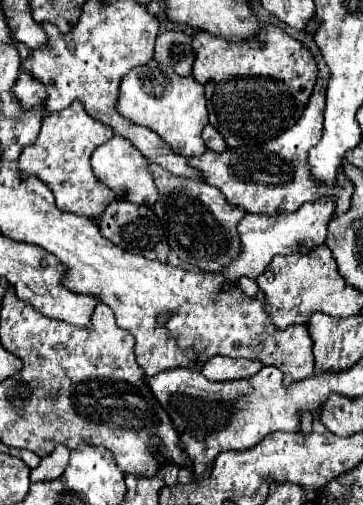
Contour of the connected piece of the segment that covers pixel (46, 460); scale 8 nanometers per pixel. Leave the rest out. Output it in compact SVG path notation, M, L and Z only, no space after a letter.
M66 446L54 448L54 452L50 452L50 456L44 456L44 458L40 460L40 466L32 470L30 480L32 480L32 482L56 480L58 476L62 476L68 460L70 460L70 450L68 450Z

